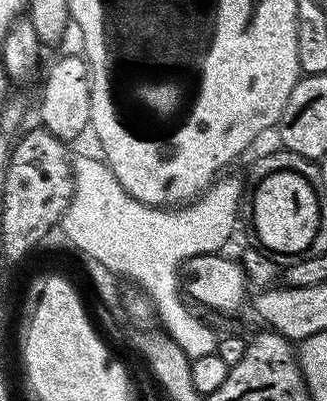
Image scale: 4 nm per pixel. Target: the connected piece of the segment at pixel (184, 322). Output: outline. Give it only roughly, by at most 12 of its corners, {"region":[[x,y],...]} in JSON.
{"region":[[74,156],[72,248],[151,300],[190,359],[219,335],[181,294],[218,252],[243,187],[219,177],[170,209],[137,201],[102,158]]}

